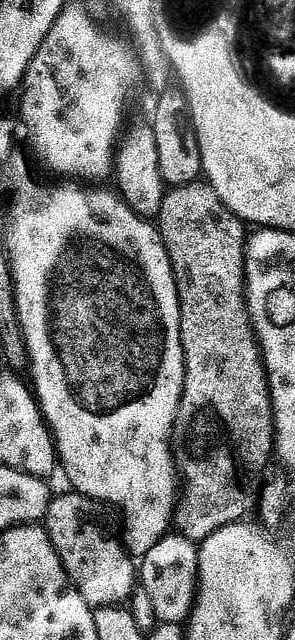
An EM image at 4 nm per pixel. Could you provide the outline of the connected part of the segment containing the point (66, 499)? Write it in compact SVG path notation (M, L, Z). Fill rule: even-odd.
M57 494L42 520L58 557L64 562L70 582L76 586L78 593L82 593L82 597L86 597L93 609L127 604L138 587L138 567L133 556L129 555L128 548L117 536L115 539L104 532L92 508L95 507L93 500L87 495L71 494Z

